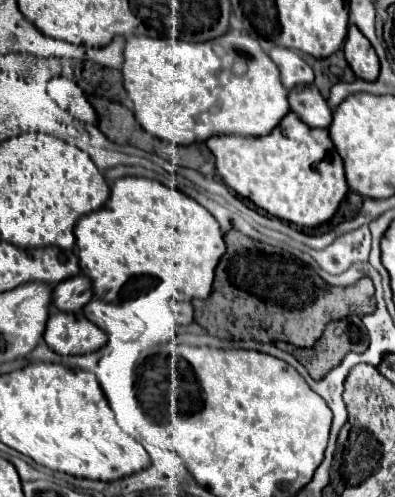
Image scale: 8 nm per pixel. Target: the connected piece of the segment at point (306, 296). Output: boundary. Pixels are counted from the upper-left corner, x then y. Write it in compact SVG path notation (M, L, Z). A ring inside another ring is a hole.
M230 230L224 234L224 242L226 254L216 266L212 294L204 302L192 302L196 322L212 336L250 338L268 344L284 340L292 346L308 348L322 336L330 320L340 320L348 314L368 314L376 308L370 278L360 278L346 290L326 284L308 264L296 260L292 254L262 242L252 242L252 238L242 232ZM264 294L268 294L268 298Z

